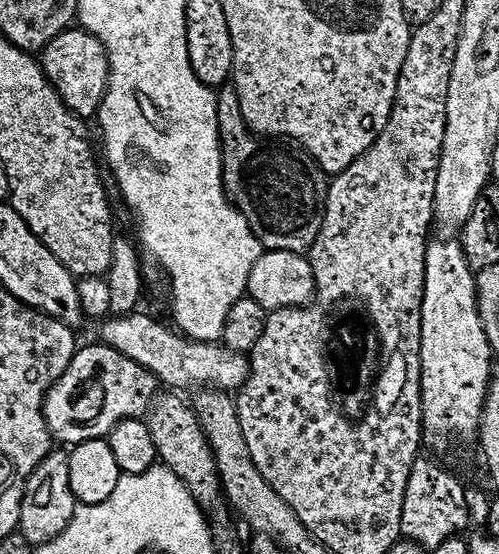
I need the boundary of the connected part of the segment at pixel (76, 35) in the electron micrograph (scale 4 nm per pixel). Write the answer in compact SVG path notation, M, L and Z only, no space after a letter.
M72 28L59 34L41 52L39 63L47 79L53 84L68 110L78 119L91 118L98 109L102 109L111 86L111 64L107 54L108 49L100 39L83 28Z

